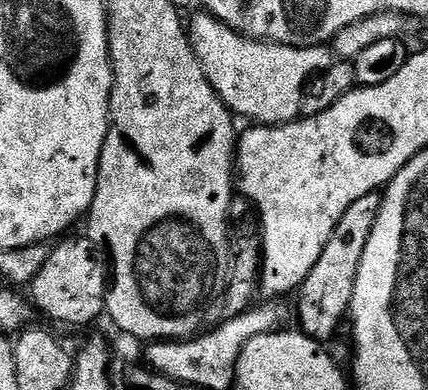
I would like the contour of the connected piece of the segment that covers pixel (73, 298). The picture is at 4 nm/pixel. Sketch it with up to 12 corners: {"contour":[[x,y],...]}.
{"contour":[[87,236],[58,241],[31,284],[53,322],[106,313],[107,258]]}

